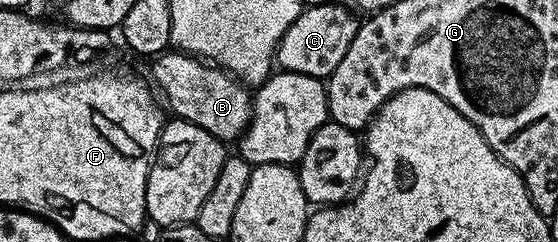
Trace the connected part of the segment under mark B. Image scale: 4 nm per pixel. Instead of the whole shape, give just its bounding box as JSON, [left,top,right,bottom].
[149,50,252,142]

